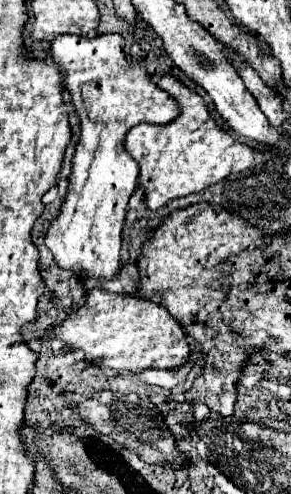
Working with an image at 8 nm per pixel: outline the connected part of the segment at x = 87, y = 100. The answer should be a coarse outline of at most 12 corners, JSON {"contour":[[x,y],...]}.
{"contour":[[61,35],[81,119],[67,197],[45,237],[91,289],[119,271],[139,165],[133,125],[177,101],[125,39]]}

